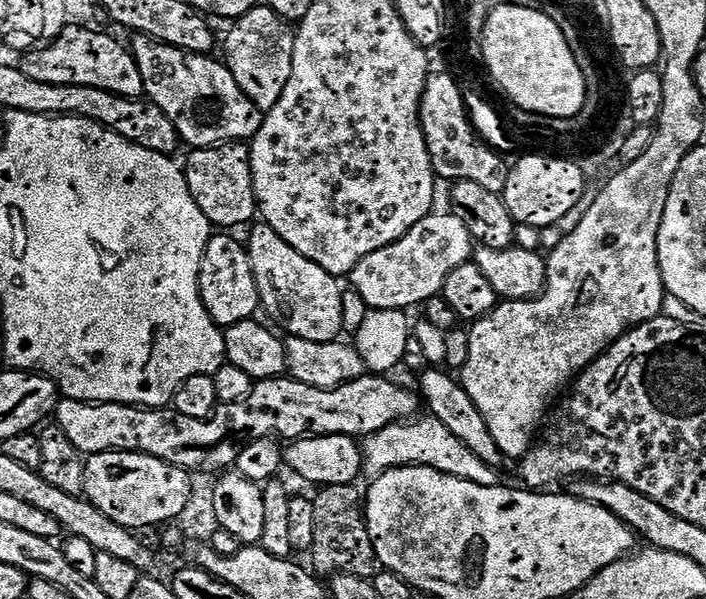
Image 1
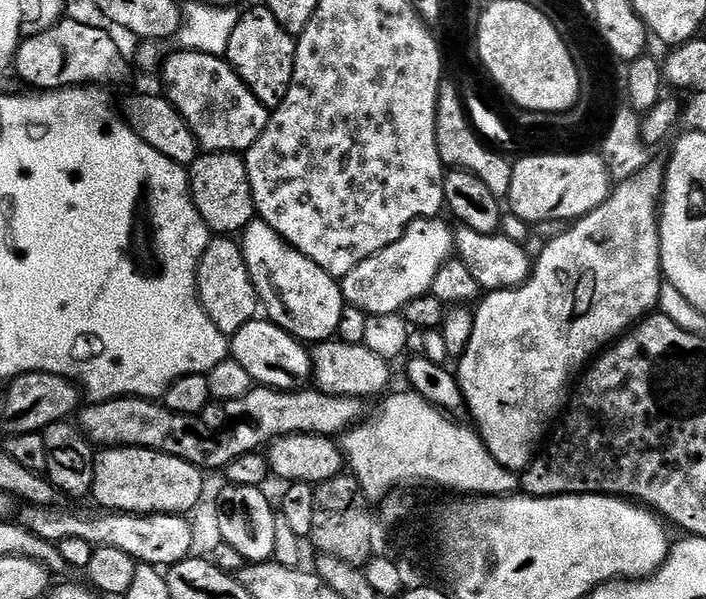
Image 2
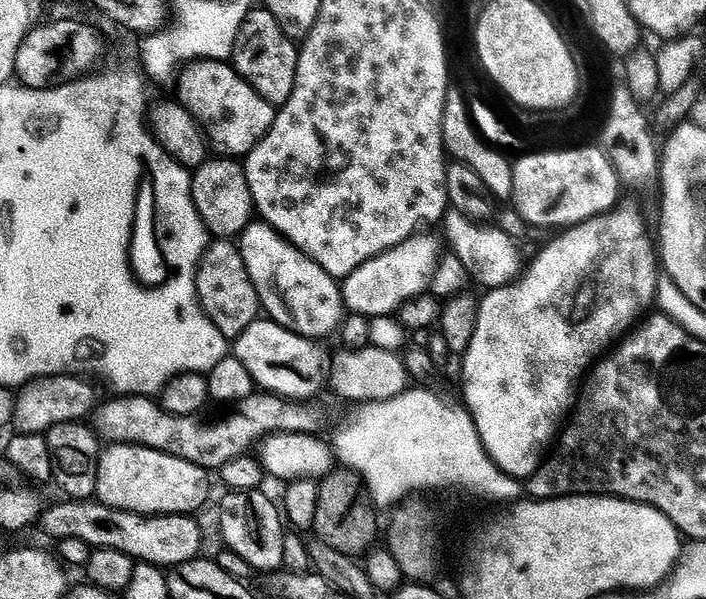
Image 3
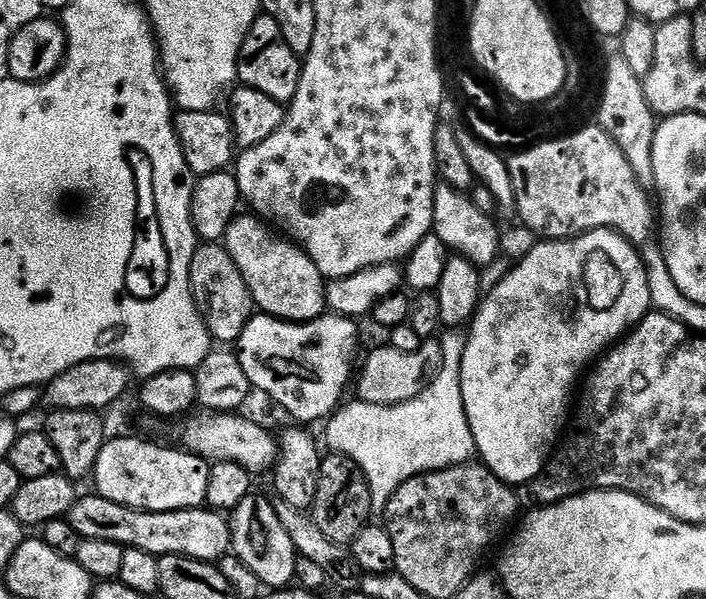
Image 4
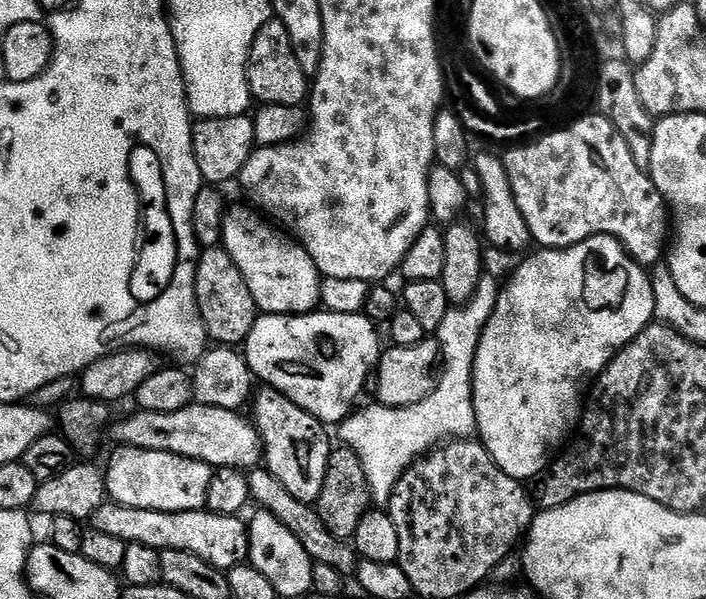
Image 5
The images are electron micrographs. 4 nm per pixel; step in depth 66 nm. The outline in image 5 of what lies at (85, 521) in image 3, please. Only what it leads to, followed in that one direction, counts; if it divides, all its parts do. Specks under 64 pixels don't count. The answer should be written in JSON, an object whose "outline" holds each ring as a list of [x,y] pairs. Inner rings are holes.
{"outline":[[[105,502],[90,517],[93,529],[102,534],[114,534],[130,544],[142,544],[151,548],[170,551],[186,551],[204,560],[209,566],[227,570],[248,560],[248,525],[240,516],[219,516],[207,510],[199,512],[163,512],[162,510],[138,510],[134,506],[122,506]]]}

